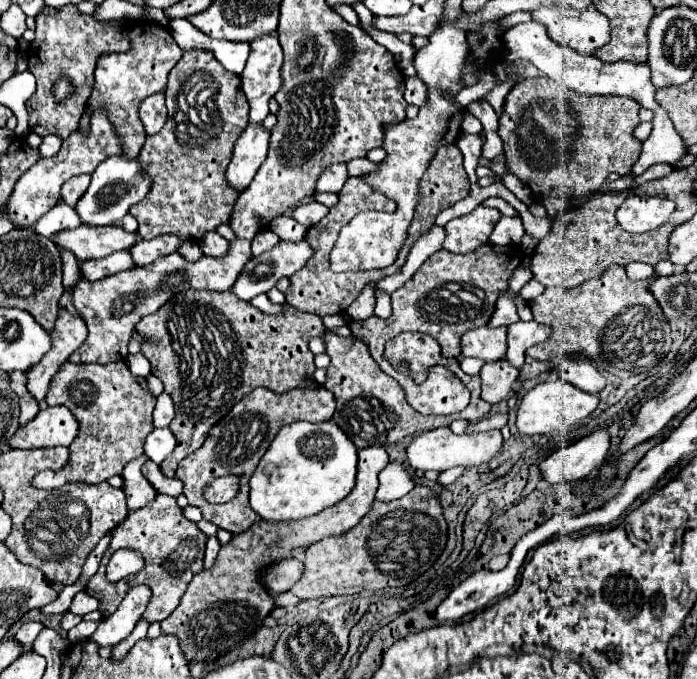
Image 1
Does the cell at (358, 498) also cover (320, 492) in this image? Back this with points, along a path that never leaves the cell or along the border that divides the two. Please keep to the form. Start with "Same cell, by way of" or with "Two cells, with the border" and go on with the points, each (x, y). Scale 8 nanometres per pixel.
Two cells, with the border (259, 519), (276, 522), (301, 520), (302, 518), (318, 515), (325, 509), (334, 506), (334, 504), (340, 503), (354, 489), (359, 449)

